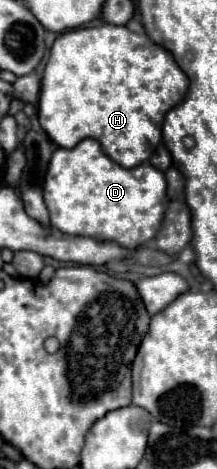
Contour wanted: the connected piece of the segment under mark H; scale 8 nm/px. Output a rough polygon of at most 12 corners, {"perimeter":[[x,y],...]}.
{"perimeter":[[108,23],[50,49],[38,121],[130,169],[186,97],[172,55]]}

